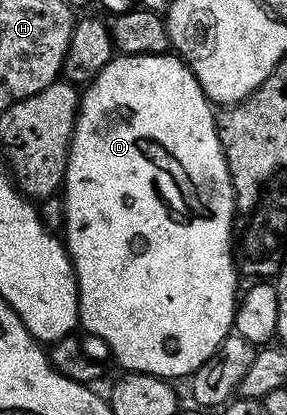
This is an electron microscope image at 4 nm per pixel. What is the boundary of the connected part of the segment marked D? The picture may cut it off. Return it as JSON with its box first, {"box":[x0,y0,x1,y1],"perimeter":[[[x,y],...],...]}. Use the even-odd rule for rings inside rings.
{"box":[63,53,239,379],"perimeter":[[[127,53],[115,55],[100,71],[93,77],[92,81],[84,86],[79,97],[79,112],[77,122],[73,128],[73,141],[69,144],[69,158],[65,168],[65,180],[63,182],[63,194],[65,193],[65,233],[63,232],[63,244],[69,250],[69,258],[73,261],[73,270],[77,276],[77,320],[80,328],[90,337],[103,339],[103,343],[109,349],[112,360],[122,365],[122,370],[130,373],[150,373],[156,377],[174,379],[173,377],[188,378],[200,365],[206,361],[213,360],[218,356],[219,350],[225,344],[226,337],[230,336],[233,329],[233,315],[239,300],[237,289],[237,277],[239,270],[236,261],[233,260],[233,247],[235,244],[235,226],[233,223],[233,184],[229,168],[223,155],[223,147],[219,143],[217,134],[217,118],[214,106],[201,90],[201,84],[195,79],[195,75],[189,69],[188,64],[182,58],[169,53]]]}

